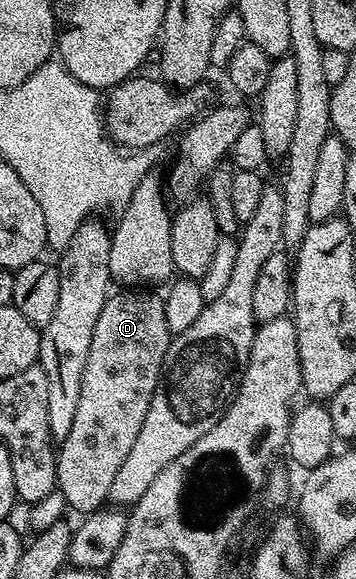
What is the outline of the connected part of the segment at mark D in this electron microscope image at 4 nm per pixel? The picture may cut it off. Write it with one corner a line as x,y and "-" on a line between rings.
116,292
105,301
102,315
98,315
98,323
94,323
94,339
90,339
90,355
86,355
86,371
82,375
82,391
78,391
74,424
70,426
70,435
59,442
56,455
56,488
66,499
68,509
79,515
95,513
108,501
110,483
114,483
114,475
118,475
126,455
130,455
138,431
142,431
142,419
146,419
146,411
150,411
150,399
174,336
166,327
166,307
159,292

